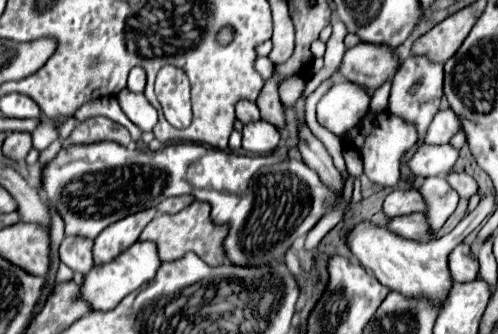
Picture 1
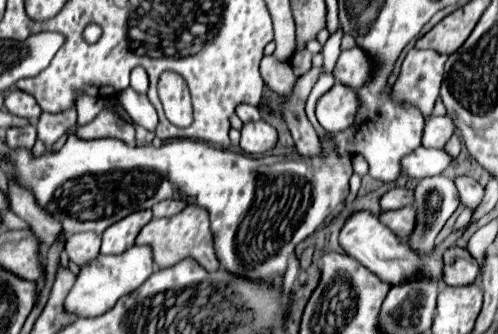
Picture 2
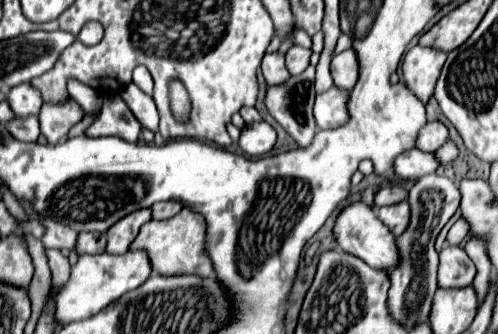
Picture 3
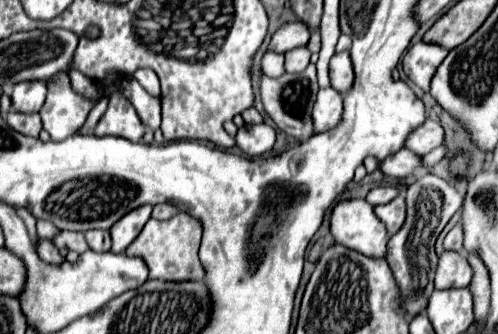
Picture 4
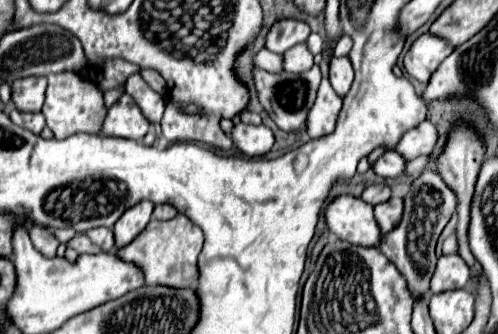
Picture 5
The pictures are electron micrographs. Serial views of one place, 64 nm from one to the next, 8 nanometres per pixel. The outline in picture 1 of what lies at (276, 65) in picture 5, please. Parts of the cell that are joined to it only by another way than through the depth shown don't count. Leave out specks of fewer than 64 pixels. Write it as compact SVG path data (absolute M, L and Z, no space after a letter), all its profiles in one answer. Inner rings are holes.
M258 58L256 60L256 70L264 80L270 80L274 76L274 64L268 58ZM296 74L296 76L290 76L290 78L284 78L280 80L280 100L286 104L286 106L294 106L296 100L300 98L300 90L304 88L304 76L302 74Z

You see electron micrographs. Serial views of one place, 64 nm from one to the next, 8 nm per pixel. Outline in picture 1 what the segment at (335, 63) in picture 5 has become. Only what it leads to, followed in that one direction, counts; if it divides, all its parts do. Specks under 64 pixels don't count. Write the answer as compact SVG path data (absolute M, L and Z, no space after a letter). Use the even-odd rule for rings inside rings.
M364 42L354 48L348 48L338 68L338 74L346 76L346 80L366 90L380 88L396 72L398 58L394 50L390 50L388 46L374 46Z

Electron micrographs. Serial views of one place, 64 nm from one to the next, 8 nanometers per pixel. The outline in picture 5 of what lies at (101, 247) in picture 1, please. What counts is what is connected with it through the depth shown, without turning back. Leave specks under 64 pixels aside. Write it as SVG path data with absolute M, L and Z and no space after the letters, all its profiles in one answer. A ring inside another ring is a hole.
M142 200L120 216L120 220L114 224L116 248L130 244L144 230L144 226L150 222L152 210L154 210L154 204L150 200Z

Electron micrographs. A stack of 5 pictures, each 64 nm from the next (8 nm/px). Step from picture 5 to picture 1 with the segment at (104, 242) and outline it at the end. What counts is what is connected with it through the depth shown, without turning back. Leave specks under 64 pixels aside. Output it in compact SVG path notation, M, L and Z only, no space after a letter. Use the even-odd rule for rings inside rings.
M66 236L60 246L60 260L68 264L72 270L86 274L94 266L92 246L94 246L92 238Z

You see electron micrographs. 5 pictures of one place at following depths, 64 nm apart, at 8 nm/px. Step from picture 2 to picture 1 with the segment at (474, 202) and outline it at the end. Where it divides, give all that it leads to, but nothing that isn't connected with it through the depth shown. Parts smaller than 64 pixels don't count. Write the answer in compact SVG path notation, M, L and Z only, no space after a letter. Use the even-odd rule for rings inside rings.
M452 172L446 176L446 180L452 184L452 188L460 194L460 198L472 198L474 194L478 194L478 184L476 180L470 176L470 174L458 174L458 172Z

